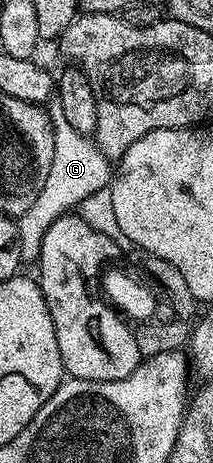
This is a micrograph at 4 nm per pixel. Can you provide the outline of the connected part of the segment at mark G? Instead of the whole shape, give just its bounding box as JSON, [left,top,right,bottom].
[17,114,113,260]

